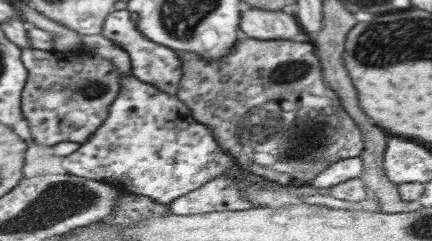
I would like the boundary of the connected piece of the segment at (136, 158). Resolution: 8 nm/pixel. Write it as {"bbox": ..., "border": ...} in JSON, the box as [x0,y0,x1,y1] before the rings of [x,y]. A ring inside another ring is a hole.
{"bbox":[61,35,299,210],"border":[[[82,35],[81,45],[85,46],[89,51],[95,52],[100,58],[108,59],[118,71],[120,77],[120,93],[113,99],[113,103],[108,109],[107,117],[101,122],[101,125],[92,133],[92,137],[88,142],[77,145],[75,152],[61,158],[61,168],[67,175],[81,177],[84,179],[96,180],[105,184],[116,187],[119,193],[133,193],[144,195],[152,199],[153,203],[161,203],[161,205],[169,205],[175,199],[182,195],[192,193],[194,190],[201,188],[209,180],[216,178],[231,178],[237,182],[237,188],[247,195],[248,202],[253,208],[269,208],[271,210],[279,210],[287,208],[298,202],[299,196],[293,191],[293,186],[288,187],[263,187],[259,183],[254,183],[245,179],[241,173],[241,166],[233,163],[233,159],[225,153],[223,148],[219,147],[219,155],[217,155],[217,145],[212,131],[198,121],[191,112],[188,104],[183,103],[179,97],[169,97],[165,92],[153,87],[153,84],[143,83],[135,79],[129,73],[131,69],[131,60],[128,52],[119,47],[118,44],[105,39],[99,35]]]}

